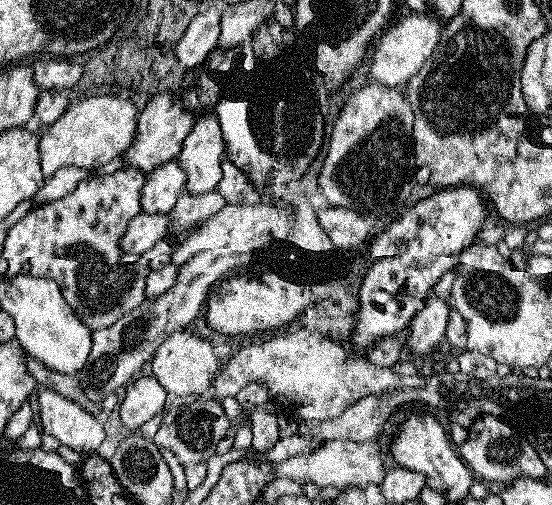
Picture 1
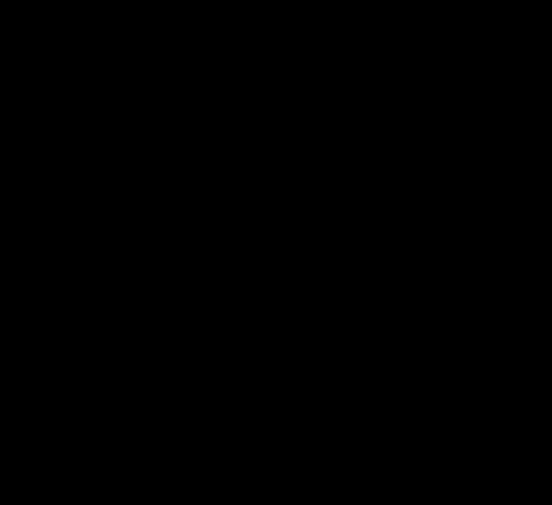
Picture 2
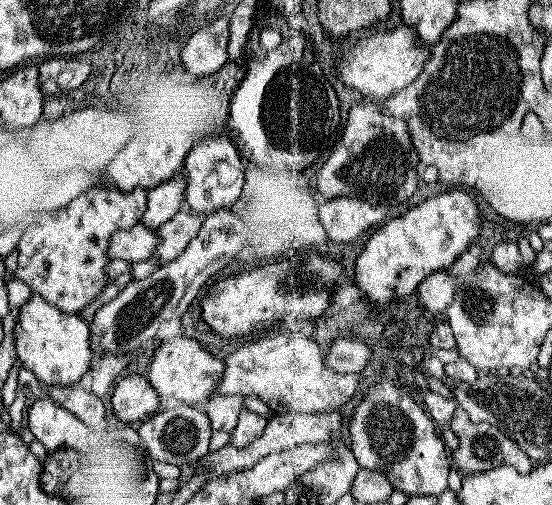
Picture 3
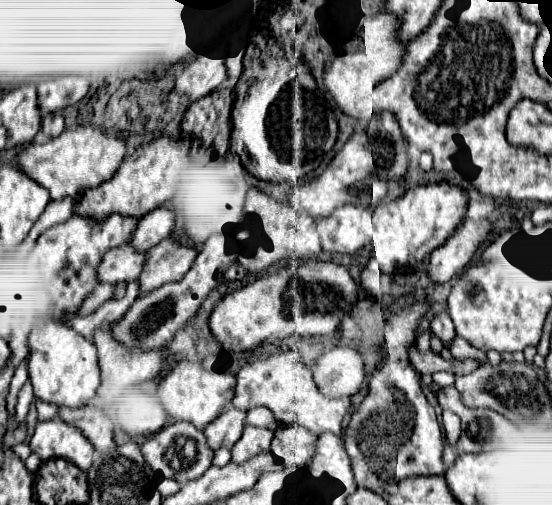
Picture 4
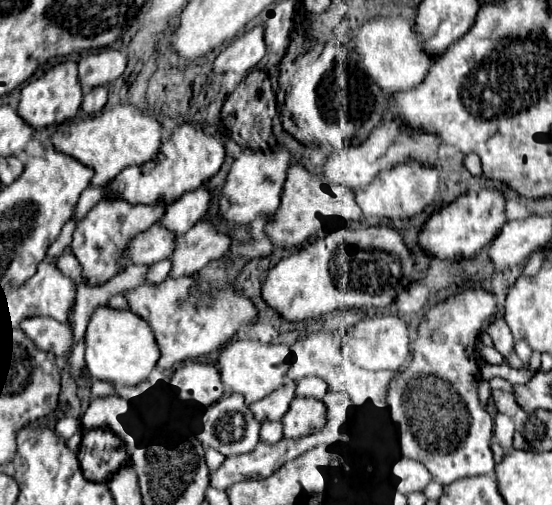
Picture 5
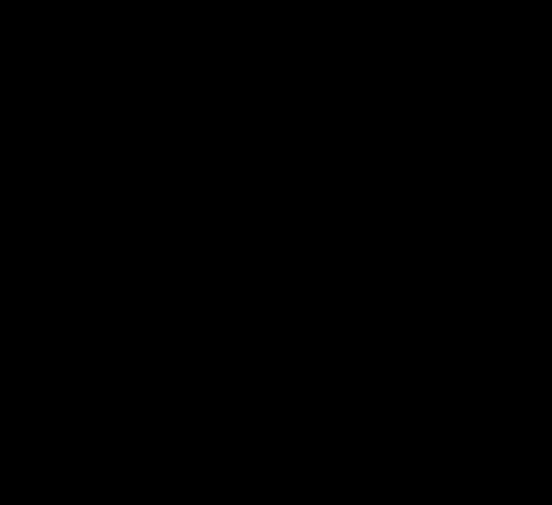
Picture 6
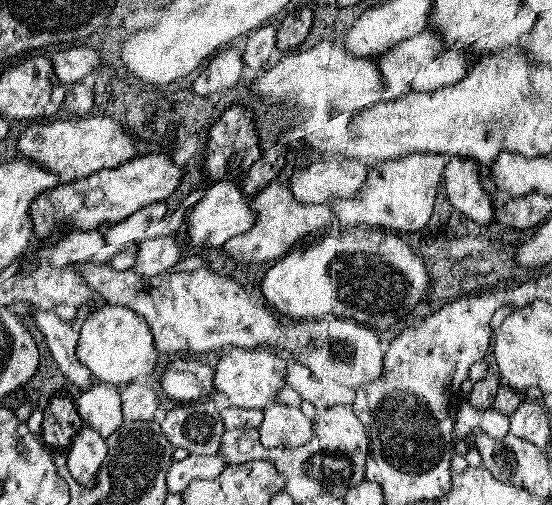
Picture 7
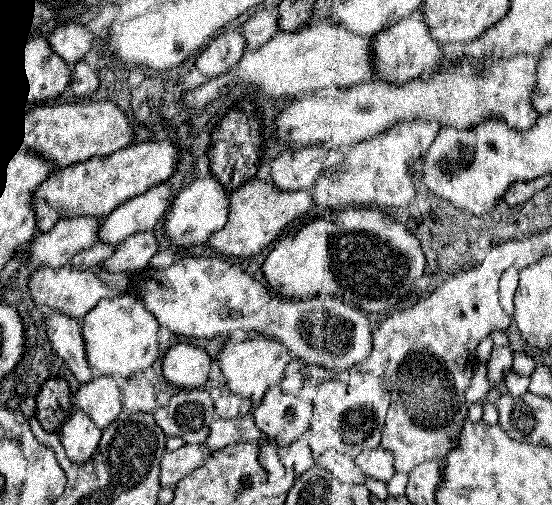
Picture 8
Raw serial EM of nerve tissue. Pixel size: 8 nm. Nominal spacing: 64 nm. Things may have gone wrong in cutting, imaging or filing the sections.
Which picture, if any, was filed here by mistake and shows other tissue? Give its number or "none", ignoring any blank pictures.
none

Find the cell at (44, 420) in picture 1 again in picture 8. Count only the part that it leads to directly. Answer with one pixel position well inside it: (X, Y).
(102, 401)

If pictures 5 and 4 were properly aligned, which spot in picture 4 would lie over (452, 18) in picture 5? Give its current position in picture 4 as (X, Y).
(404, 16)

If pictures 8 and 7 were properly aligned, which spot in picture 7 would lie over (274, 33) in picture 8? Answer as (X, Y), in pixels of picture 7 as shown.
(267, 57)

